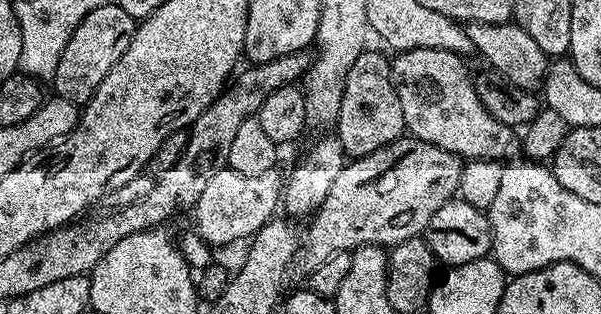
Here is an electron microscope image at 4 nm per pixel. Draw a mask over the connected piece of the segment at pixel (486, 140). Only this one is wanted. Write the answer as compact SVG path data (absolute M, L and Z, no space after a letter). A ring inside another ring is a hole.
M410 49L399 52L395 58L391 60L390 71L394 76L398 101L402 101L405 128L415 138L426 141L430 145L438 145L450 153L459 155L464 161L473 159L506 160L505 158L512 151L513 128L496 120L483 107L476 92L475 82L470 75L468 79L468 71L464 68L465 60L461 56L442 49Z

